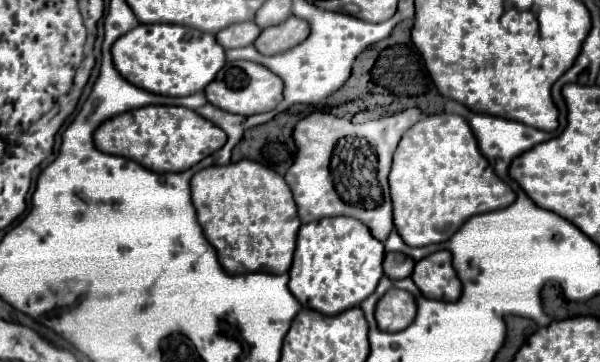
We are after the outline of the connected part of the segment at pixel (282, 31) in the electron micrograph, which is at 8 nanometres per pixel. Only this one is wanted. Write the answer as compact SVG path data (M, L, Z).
M292 16L280 26L264 28L260 38L256 38L254 46L266 56L274 56L298 46L308 38L308 34L310 34L310 24L298 16Z

